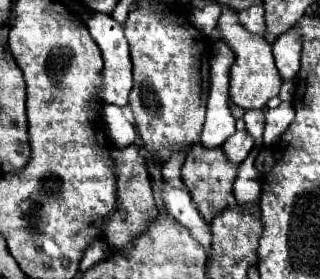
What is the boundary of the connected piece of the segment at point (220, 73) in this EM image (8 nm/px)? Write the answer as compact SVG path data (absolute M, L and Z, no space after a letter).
M218 43L216 53L210 57L210 97L200 135L200 143L206 147L220 147L230 135L234 135L234 117L230 113L228 97L228 73L232 63L232 51L224 43Z

